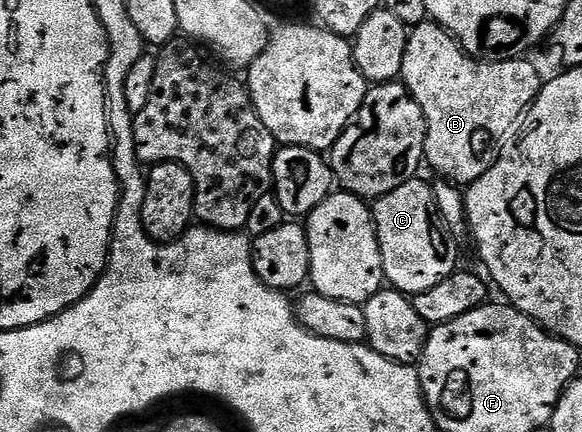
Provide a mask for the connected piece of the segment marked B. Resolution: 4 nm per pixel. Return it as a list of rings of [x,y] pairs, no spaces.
[[[432,20],[420,22],[409,30],[400,81],[408,88],[409,95],[419,104],[425,117],[424,161],[437,176],[454,184],[471,184],[496,166],[503,149],[500,142],[518,129],[525,111],[533,105],[543,85],[540,72],[525,61],[529,60],[478,60],[466,54],[457,45],[456,38]]]

